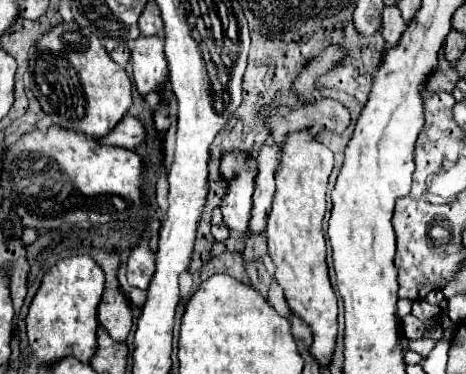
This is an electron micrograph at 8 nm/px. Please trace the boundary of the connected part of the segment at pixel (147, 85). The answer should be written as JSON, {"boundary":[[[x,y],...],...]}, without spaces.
{"boundary":[[[161,35],[137,37],[131,49],[133,81],[141,95],[159,89],[159,83],[167,81],[167,61],[165,61],[165,39]]]}

